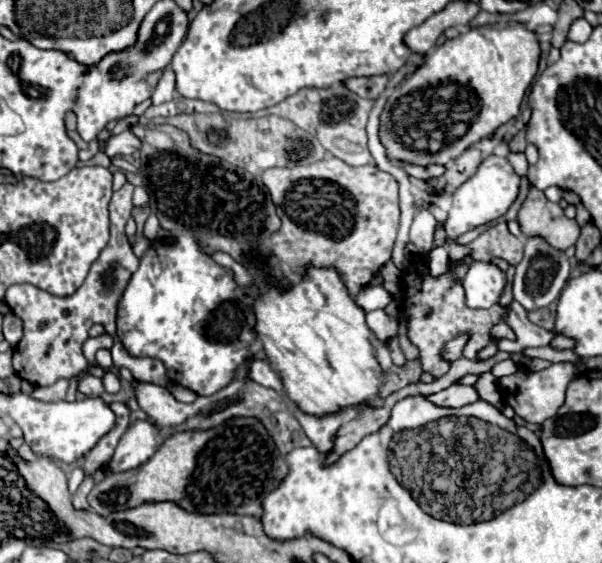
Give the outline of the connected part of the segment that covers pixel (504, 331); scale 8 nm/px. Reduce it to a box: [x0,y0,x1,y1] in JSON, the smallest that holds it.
[490,315,514,341]

